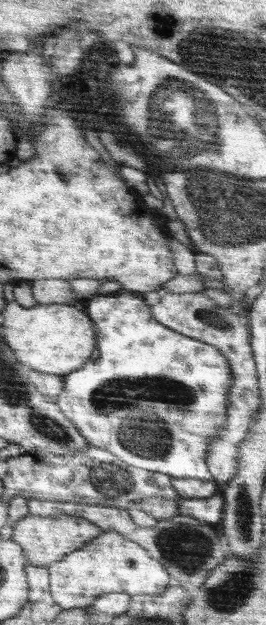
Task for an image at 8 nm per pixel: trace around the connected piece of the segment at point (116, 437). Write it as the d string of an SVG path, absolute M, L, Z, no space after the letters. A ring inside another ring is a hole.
M122 290L113 295L94 295L85 300L85 309L89 312L89 318L96 325L97 348L100 356L96 360L90 359L80 370L73 371L72 374L67 374L63 377L64 385L58 395L57 404L61 411L65 413L66 418L77 426L78 431L85 436L91 445L112 452L124 463L131 465L132 468L158 471L172 477L189 477L214 481L213 474L209 470L209 464L207 463L207 449L209 449L209 443L217 437L219 431L225 429L227 397L229 397L231 383L233 383L233 377L231 376L233 373L226 355L212 344L186 337L180 332L174 331L173 328L166 327L156 321L152 317L150 306L144 301L144 296L138 295L137 292Z

